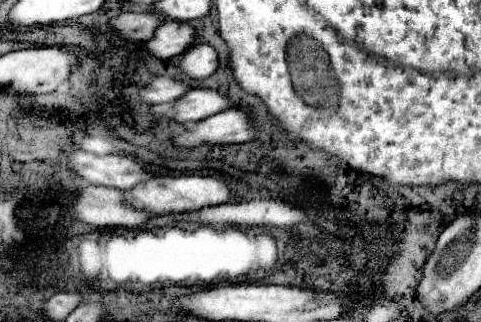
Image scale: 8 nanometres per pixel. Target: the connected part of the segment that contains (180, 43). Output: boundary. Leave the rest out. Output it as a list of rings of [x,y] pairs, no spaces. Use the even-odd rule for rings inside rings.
[[[173,20],[161,24],[159,30],[155,30],[155,36],[145,42],[149,52],[163,60],[183,54],[193,44],[195,44],[195,28],[189,26],[187,22]]]

